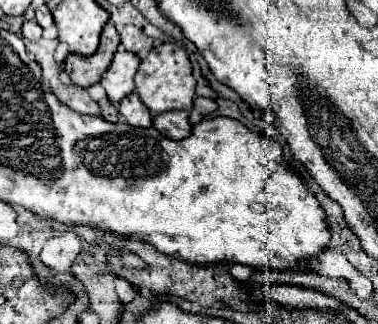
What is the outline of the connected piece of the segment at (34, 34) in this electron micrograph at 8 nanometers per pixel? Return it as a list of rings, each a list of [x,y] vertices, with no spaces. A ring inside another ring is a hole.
[[[27,21],[27,23],[23,23],[23,31],[21,33],[23,33],[25,39],[37,41],[41,37],[41,27],[39,27],[37,21]]]

